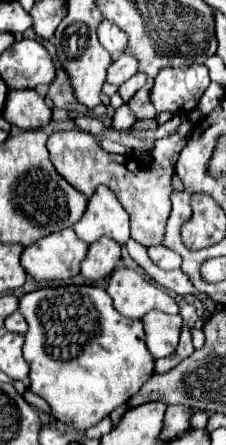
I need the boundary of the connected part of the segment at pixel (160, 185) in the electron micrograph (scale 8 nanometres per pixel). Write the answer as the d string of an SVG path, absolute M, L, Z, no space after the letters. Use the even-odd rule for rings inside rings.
M185 120L179 130L167 138L159 140L159 158L153 162L153 166L145 166L143 162L131 158L131 156L117 156L105 152L91 134L71 130L71 132L57 132L49 136L47 150L51 154L51 162L55 170L79 192L83 192L87 198L95 192L99 184L105 184L113 190L113 194L119 198L123 208L131 216L131 238L137 240L143 246L159 246L163 244L165 224L171 212L171 194L175 192L171 186L173 178L173 162L179 154L179 146L185 146L187 138L191 136L193 124ZM145 168L145 170L135 170ZM127 190L131 190L127 194Z

